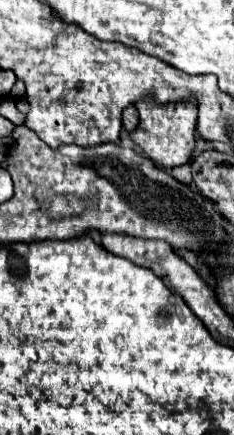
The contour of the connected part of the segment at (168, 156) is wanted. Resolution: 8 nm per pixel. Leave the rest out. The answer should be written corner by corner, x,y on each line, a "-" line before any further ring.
151,98
139,100
135,104
139,112
139,124
133,132
129,132
129,138
135,142
137,148
149,158
151,162
163,166
163,168
175,168
181,164
187,164
191,160
193,148
195,148
195,124
197,124
197,108
193,102
171,102
171,104
155,104

